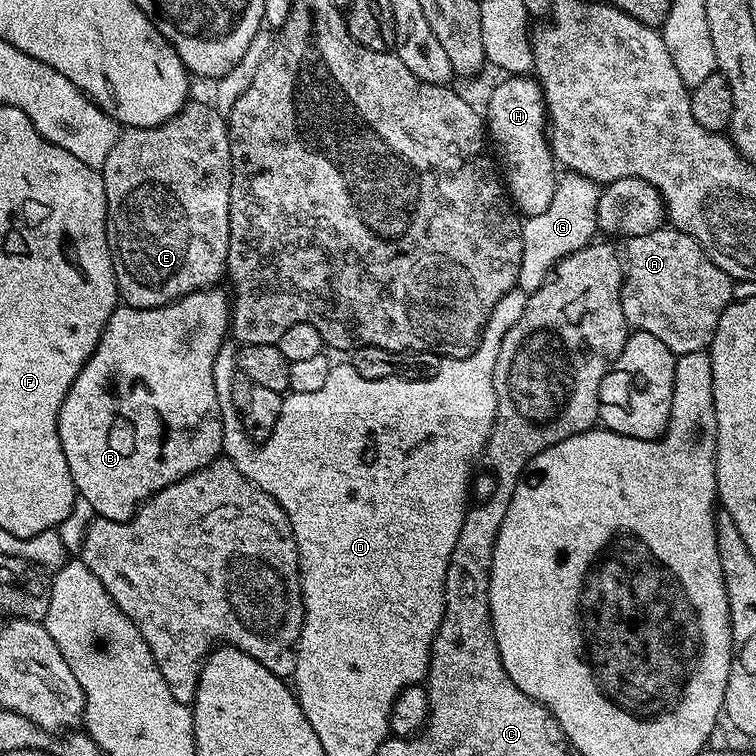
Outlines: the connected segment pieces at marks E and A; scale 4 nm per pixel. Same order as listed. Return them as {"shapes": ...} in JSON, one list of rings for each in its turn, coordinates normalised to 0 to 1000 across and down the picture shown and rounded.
{"shapes":[[[[245,136],[245,140],[235,152],[225,156],[220,161],[214,161],[202,169],[164,169],[159,176],[159,181],[151,188],[151,198],[146,198],[146,204],[140,204],[140,214],[135,224],[138,234],[138,245],[140,246],[140,278],[143,279],[143,329],[148,333],[148,351],[153,358],[153,384],[157,396],[172,407],[213,407],[216,402],[225,402],[229,397],[239,397],[242,392],[250,392],[253,386],[262,386],[267,381],[278,381],[290,377],[299,365],[302,353],[302,327],[304,325],[304,246],[307,245],[307,210],[304,209],[304,183],[302,181],[302,167],[298,155],[287,148],[279,136],[275,138],[254,138]]],[[[874,299],[865,303],[860,310],[848,312],[829,313],[827,328],[823,328],[824,351],[825,351],[825,376],[820,380],[820,393],[823,394],[823,415],[828,426],[837,434],[854,442],[865,442],[865,447],[872,447],[892,470],[913,468],[914,466],[933,464],[940,456],[944,447],[944,437],[950,437],[950,421],[962,410],[964,402],[971,397],[971,372],[967,365],[960,364],[944,347],[931,335],[931,327],[915,316],[915,312],[906,307],[898,307],[888,299]]]]}

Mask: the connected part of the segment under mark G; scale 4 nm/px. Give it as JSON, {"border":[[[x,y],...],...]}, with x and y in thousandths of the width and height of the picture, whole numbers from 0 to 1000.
{"border":[[[763,228],[742,231],[735,241],[733,262],[717,283],[697,287],[690,296],[690,352],[685,357],[683,380],[700,389],[720,377],[731,354],[754,336],[784,321],[790,311],[788,274],[796,253],[795,245]]]}

